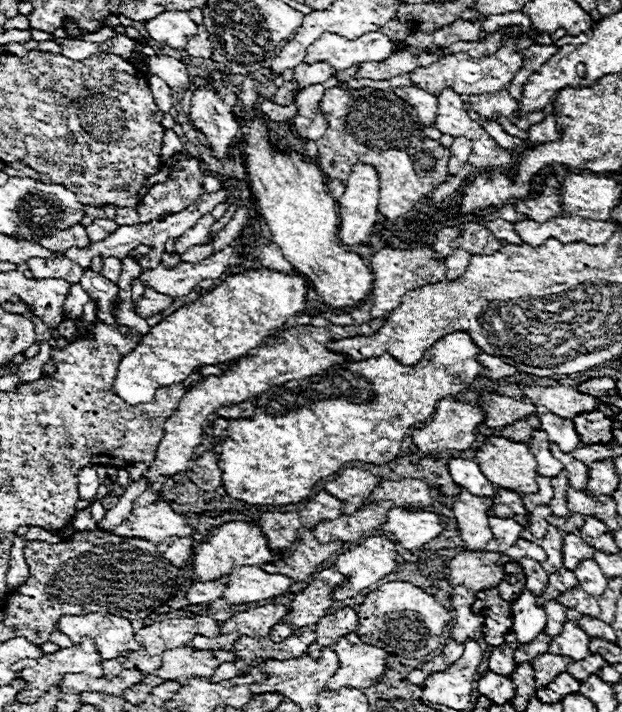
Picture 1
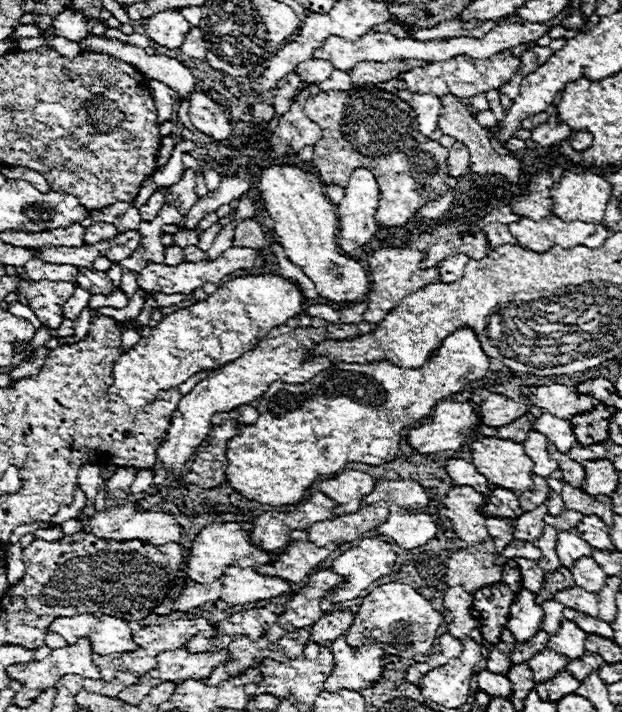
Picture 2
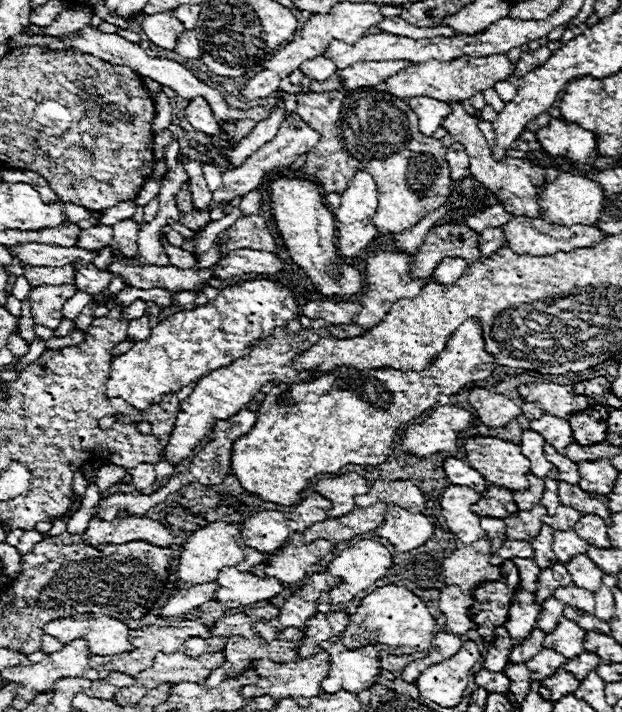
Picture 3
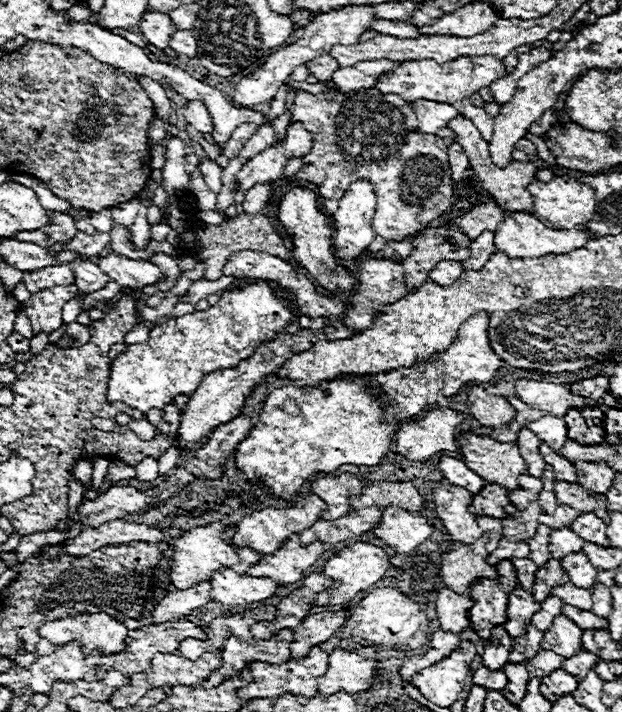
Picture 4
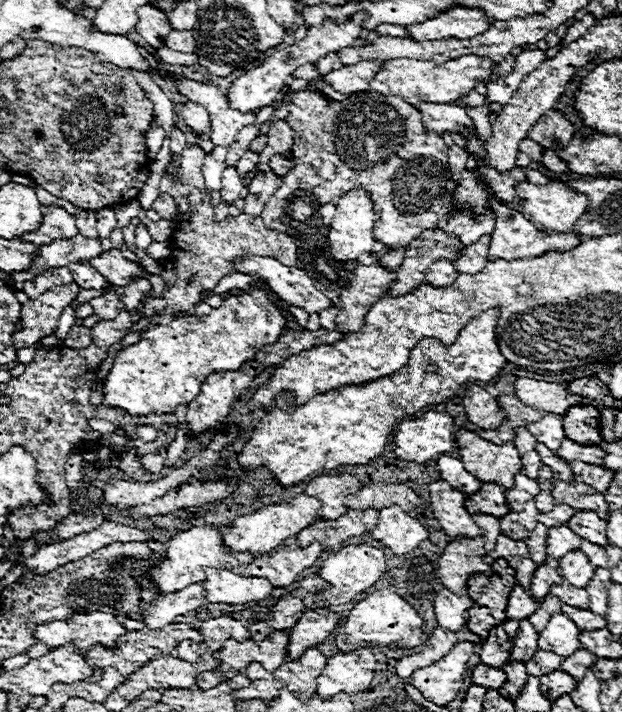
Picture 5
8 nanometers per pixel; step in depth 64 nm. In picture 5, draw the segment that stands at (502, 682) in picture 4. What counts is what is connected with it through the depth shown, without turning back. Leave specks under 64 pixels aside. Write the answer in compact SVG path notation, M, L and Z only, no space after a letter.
M478 664L472 670L472 682L482 684L484 688L500 688L506 682L506 674L500 668L492 668L488 664Z

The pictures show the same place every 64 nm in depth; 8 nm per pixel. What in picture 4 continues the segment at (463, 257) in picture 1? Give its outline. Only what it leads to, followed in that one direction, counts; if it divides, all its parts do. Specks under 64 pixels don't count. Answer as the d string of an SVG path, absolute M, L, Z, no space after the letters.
M442 260L436 264L436 268L428 274L428 278L438 284L438 286L452 286L458 276L462 274L462 266L460 262L454 262L454 260Z

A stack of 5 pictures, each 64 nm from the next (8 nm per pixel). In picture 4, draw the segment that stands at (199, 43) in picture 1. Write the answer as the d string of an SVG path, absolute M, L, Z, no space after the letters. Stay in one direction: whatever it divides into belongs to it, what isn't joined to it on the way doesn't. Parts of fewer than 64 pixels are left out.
M176 30L170 36L170 48L178 54L186 54L188 58L196 58L198 56L198 46L196 46L196 38L190 30Z

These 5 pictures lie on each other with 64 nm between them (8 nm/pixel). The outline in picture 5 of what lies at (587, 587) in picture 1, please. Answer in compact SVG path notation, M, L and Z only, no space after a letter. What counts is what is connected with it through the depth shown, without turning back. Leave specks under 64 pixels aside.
M568 552L558 560L558 564L562 568L564 580L576 588L586 588L594 576L594 566L584 552Z

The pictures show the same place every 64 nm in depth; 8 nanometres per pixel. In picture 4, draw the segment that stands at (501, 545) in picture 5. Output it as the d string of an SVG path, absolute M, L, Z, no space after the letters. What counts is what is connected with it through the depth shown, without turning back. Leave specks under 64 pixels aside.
M500 538L498 548L494 552L490 552L486 562L492 564L492 558L494 560L508 560L514 556L530 556L530 546L526 542L510 542L506 538Z

